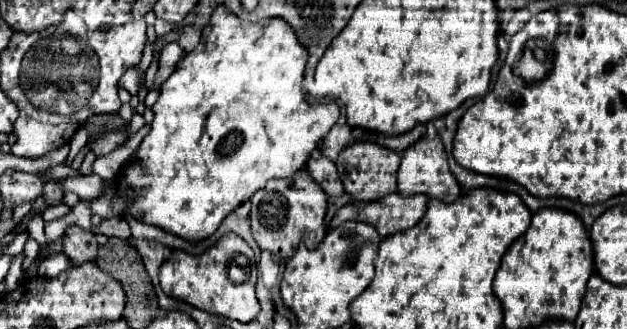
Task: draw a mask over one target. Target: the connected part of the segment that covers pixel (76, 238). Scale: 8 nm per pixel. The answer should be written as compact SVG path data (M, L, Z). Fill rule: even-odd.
M70 227L64 235L64 255L70 257L72 265L84 265L86 261L94 261L98 251L98 243L92 231L84 231L80 227Z

